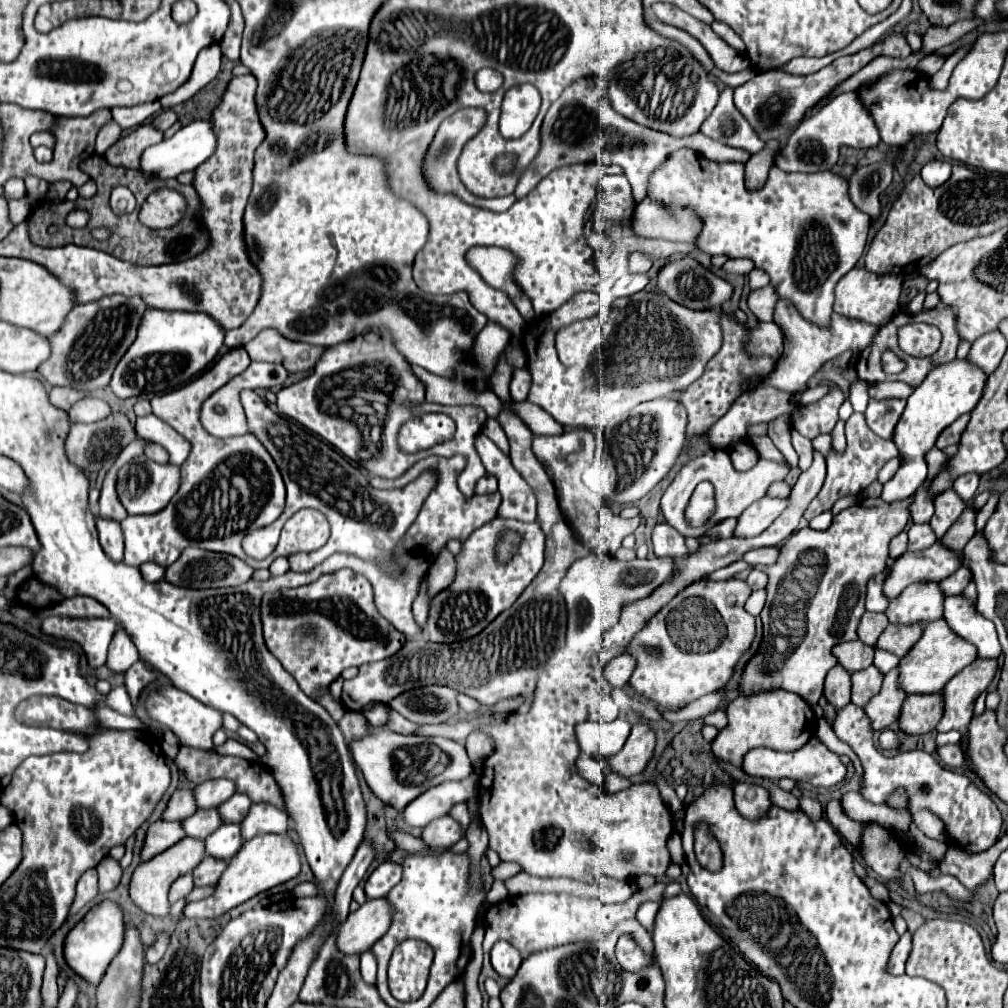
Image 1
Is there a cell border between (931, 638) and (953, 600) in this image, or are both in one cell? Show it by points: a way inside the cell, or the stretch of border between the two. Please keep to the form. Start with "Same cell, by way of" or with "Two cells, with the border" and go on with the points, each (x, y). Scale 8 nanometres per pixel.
Two cells, with the border (943, 618), (946, 619), (947, 624), (950, 625), (950, 627), (963, 640), (970, 641), (971, 644), (975, 645), (975, 648), (977, 649), (977, 658)

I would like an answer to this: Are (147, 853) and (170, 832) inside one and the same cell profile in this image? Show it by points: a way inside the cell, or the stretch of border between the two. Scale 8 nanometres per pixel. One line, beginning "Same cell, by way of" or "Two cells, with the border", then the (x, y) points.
Same cell, by way of (162, 843)

